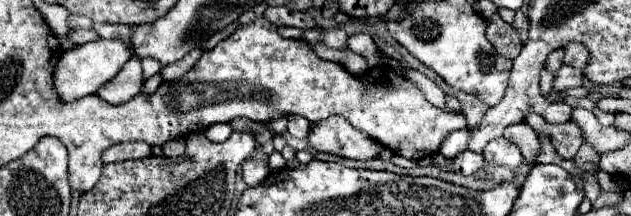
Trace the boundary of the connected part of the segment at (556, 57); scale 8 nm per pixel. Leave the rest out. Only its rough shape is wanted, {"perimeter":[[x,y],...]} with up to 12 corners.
{"perimeter":[[564,48],[550,52],[546,68],[550,72],[562,66]]}

